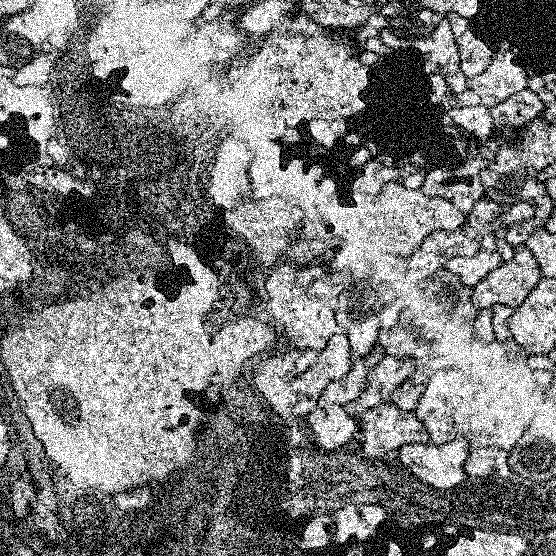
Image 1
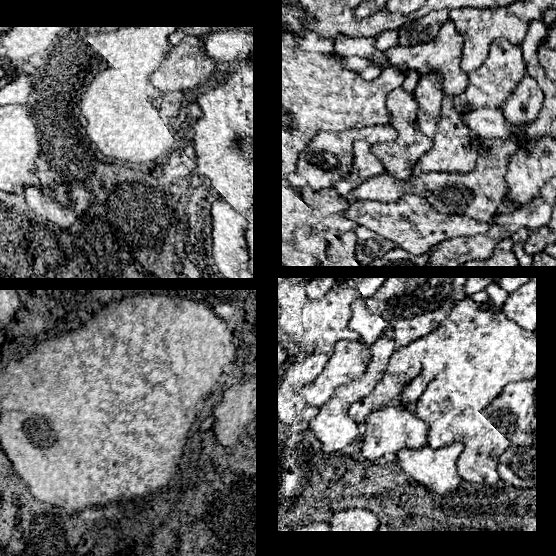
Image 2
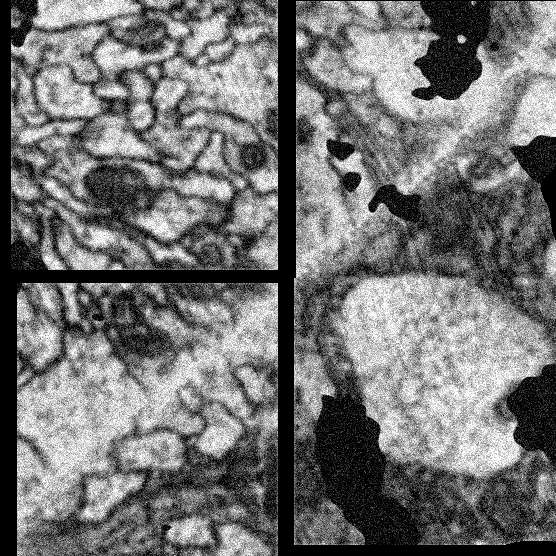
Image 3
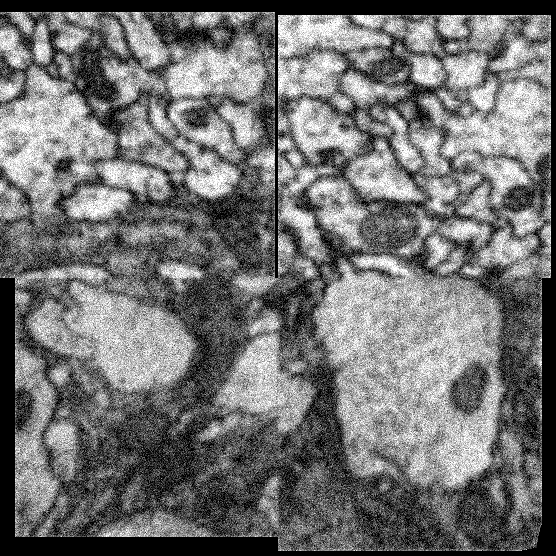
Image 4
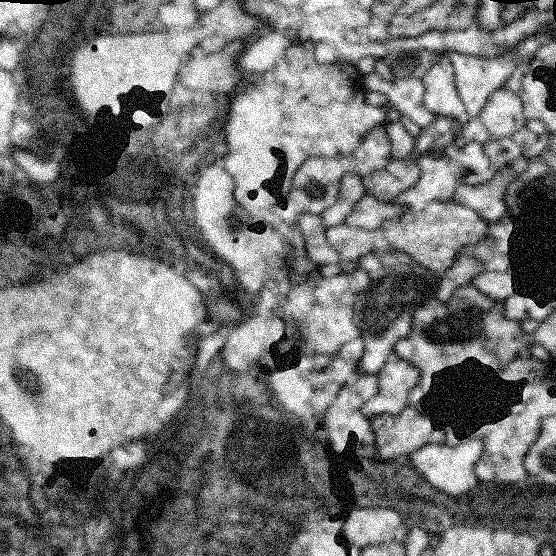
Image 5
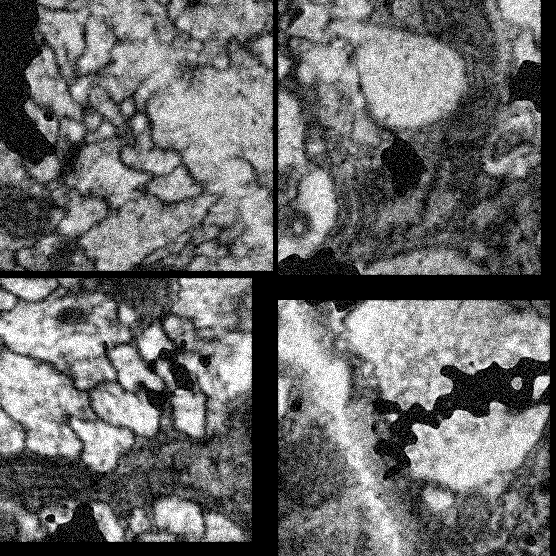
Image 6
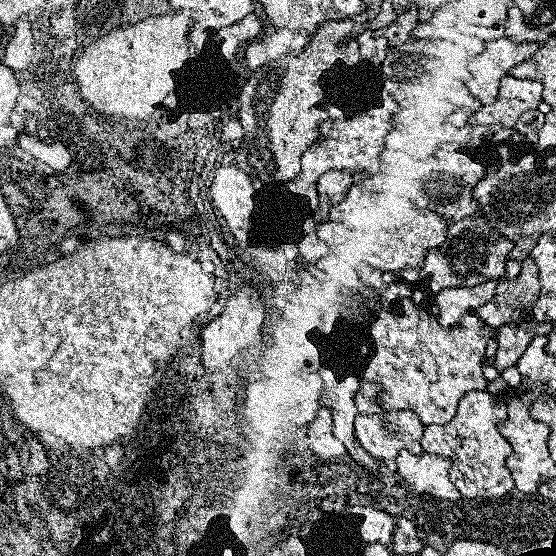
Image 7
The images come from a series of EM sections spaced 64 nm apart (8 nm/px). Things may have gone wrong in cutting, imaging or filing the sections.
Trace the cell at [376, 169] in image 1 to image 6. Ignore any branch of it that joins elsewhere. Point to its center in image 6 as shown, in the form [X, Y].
[175, 187]

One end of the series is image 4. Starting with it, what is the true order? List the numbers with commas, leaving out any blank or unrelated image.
4, 3, 2, 1, 5, 6, 7

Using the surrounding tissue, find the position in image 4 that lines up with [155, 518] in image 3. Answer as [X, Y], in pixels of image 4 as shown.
[151, 250]

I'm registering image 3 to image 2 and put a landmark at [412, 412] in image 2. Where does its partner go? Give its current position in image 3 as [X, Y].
[145, 435]

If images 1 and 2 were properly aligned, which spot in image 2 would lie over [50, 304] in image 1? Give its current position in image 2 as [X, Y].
[35, 335]

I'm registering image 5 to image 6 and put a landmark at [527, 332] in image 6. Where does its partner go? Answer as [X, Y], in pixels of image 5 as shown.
[18, 299]

